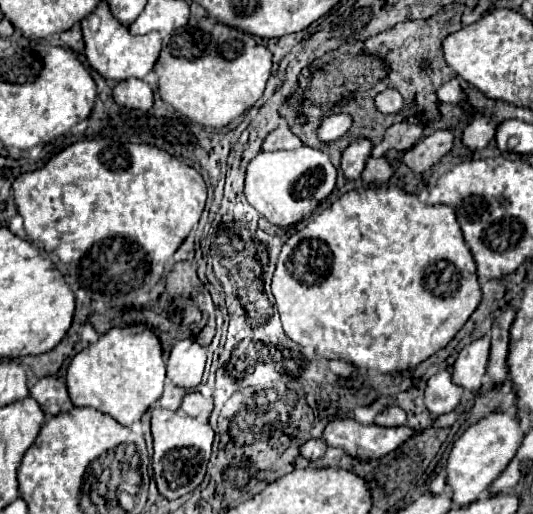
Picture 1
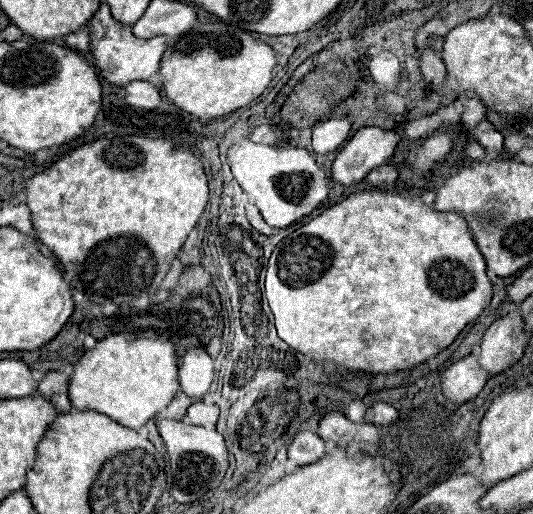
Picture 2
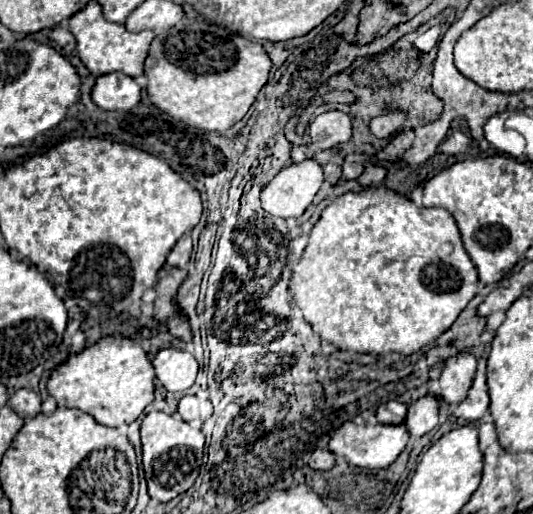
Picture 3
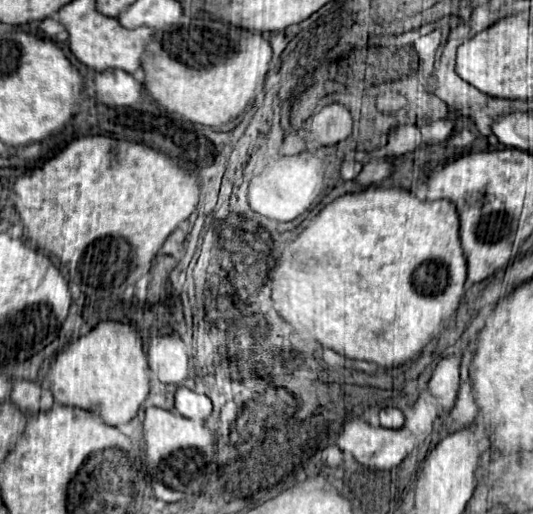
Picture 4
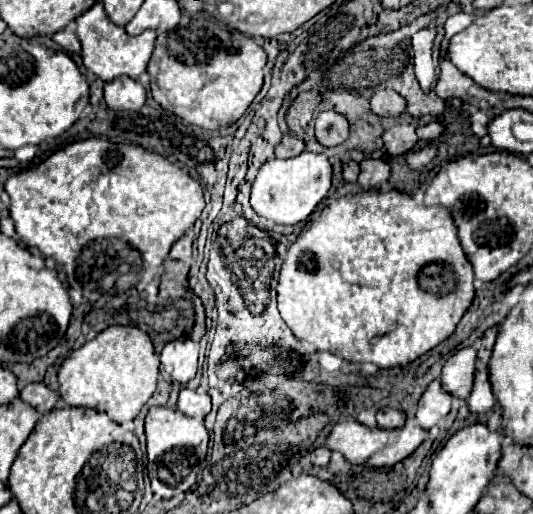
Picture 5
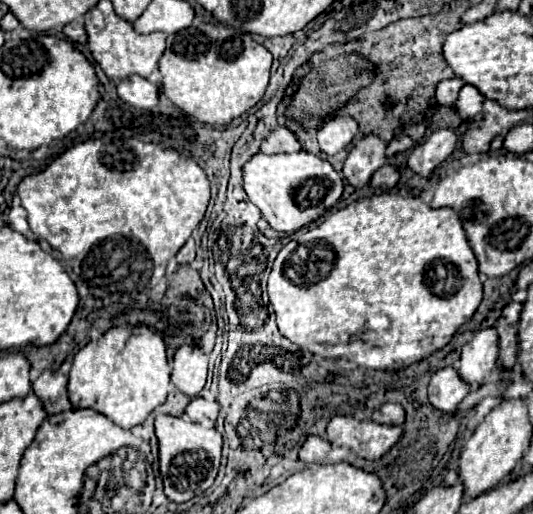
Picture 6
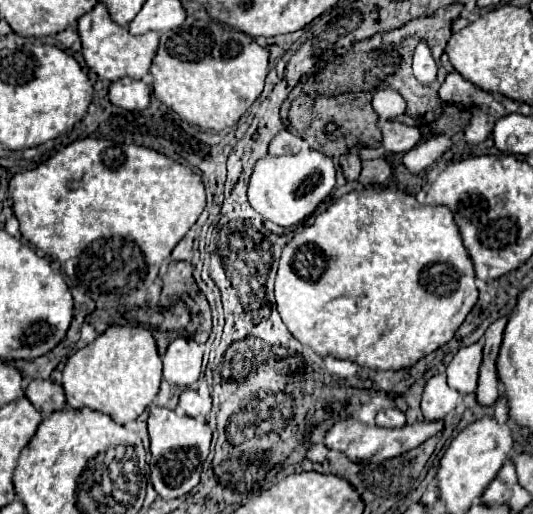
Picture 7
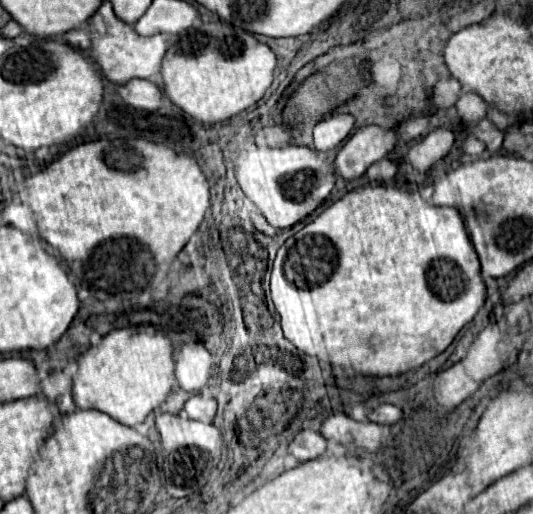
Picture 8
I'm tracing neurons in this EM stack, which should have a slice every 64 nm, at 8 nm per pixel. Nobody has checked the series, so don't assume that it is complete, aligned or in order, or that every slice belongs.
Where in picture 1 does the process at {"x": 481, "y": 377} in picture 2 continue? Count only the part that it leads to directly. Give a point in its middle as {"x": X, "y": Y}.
{"x": 442, "y": 396}

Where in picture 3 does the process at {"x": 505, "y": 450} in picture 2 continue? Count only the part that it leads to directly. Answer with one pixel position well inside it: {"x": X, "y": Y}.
{"x": 449, "y": 472}

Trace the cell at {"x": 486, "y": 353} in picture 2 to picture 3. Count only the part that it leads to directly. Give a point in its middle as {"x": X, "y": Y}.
{"x": 458, "y": 377}

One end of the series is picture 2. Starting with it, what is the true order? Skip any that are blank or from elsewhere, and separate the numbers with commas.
2, 8, 6, 1, 7, 5, 4, 3

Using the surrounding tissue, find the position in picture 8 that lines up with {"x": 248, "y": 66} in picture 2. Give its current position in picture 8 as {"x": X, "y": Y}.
{"x": 251, "y": 68}

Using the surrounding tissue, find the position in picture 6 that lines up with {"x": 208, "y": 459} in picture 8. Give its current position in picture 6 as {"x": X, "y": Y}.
{"x": 214, "y": 463}

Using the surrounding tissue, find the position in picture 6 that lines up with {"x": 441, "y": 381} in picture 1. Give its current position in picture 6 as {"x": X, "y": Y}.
{"x": 441, "y": 379}

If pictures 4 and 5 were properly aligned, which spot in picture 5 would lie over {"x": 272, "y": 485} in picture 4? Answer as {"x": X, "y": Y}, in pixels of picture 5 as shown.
{"x": 258, "y": 486}

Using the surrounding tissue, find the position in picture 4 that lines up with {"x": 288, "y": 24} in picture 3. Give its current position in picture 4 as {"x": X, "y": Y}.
{"x": 287, "y": 10}

